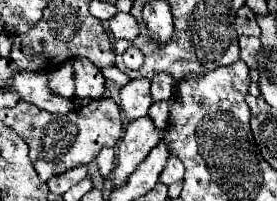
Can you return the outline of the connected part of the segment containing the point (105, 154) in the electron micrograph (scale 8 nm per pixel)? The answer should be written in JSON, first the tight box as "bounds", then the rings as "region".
{"bounds":[96,146,116,178],"region":[[[104,146],[102,150],[100,150],[100,154],[98,154],[98,158],[96,158],[96,162],[98,162],[98,168],[100,168],[100,174],[104,176],[104,178],[108,178],[110,174],[112,174],[112,170],[114,170],[114,158],[116,158],[116,154],[114,154],[114,150],[108,146]]]}

